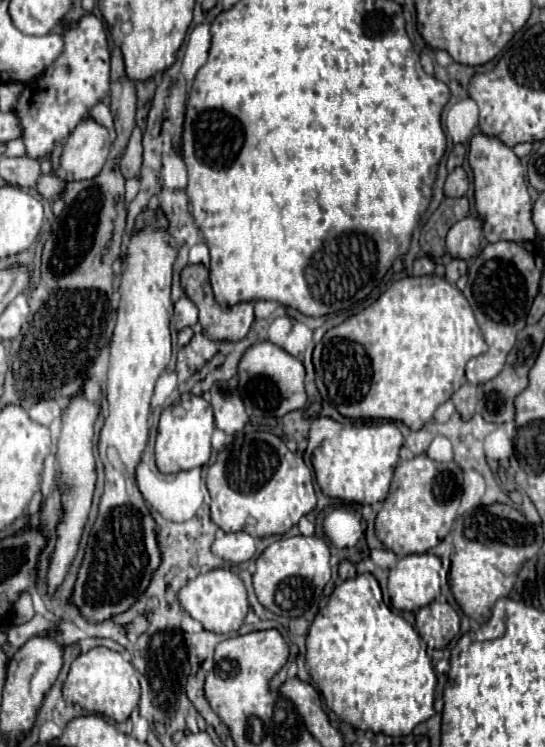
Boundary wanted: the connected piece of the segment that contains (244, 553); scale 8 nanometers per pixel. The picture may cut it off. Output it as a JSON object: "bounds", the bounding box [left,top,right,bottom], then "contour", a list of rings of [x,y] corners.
{"bounds":[212,531,256,563],"contour":[[[246,531],[226,533],[224,537],[212,543],[212,553],[230,563],[244,563],[254,555],[254,551],[256,551],[256,543]]]}

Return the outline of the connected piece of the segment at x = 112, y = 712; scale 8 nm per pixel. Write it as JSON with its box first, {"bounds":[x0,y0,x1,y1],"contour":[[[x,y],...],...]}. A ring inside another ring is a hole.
{"bounds":[64,647,140,721],"contour":[[[94,647],[74,659],[70,673],[64,681],[64,699],[80,705],[82,709],[98,715],[106,715],[112,721],[126,721],[140,701],[138,673],[120,653],[106,647]]]}

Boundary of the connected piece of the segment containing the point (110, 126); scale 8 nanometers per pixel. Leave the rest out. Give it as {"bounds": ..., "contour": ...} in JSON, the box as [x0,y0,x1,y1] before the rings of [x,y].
{"bounds":[90,103,115,139],"contour":[[[96,103],[96,105],[90,109],[90,117],[96,119],[100,125],[104,125],[104,127],[110,131],[111,137],[115,139],[114,117],[106,103]]]}

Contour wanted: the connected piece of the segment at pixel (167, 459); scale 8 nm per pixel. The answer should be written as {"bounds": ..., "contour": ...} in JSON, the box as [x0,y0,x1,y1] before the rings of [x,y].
{"bounds":[156,395,214,473],"contour":[[[184,395],[178,403],[160,413],[156,435],[156,465],[160,473],[180,473],[194,467],[204,467],[210,461],[210,437],[214,433],[212,407],[204,397]]]}

